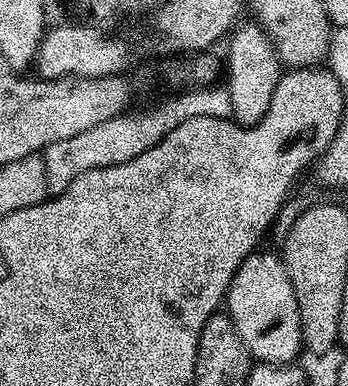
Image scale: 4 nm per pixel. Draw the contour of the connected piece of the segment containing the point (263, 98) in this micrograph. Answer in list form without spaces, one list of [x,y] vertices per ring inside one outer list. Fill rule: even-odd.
[[[255,23],[242,25],[231,34],[227,42],[229,45],[228,65],[226,61],[226,77],[228,73],[226,88],[232,104],[230,117],[238,125],[257,125],[270,107],[274,87],[280,81],[282,62],[276,55],[275,47],[272,46],[272,38],[259,25]]]

